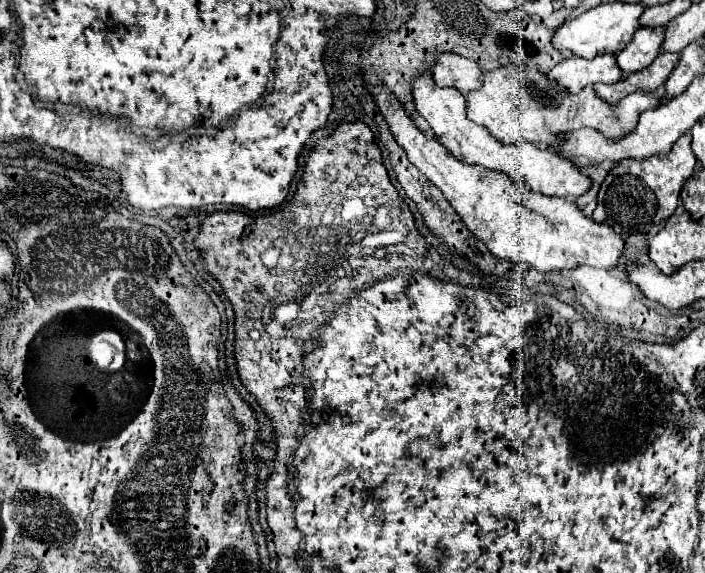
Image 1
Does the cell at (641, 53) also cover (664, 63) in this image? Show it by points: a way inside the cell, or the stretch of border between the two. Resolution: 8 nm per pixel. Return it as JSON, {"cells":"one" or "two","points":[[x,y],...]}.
{"cells":"two","points":[[623,76],[627,74],[632,74],[633,72],[646,68],[662,52]]}

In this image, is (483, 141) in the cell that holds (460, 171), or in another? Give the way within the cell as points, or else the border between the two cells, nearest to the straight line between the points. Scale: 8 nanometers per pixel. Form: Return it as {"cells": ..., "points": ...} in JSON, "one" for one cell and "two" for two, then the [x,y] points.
{"cells":"two","points":[[437,137],[439,142],[445,145],[445,148],[448,148],[461,160],[467,161],[469,164],[483,165],[489,170],[503,172],[507,176]]}

